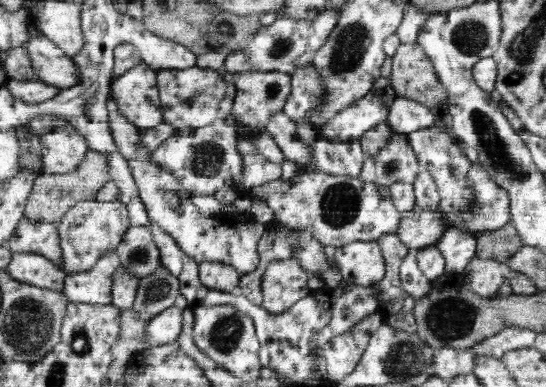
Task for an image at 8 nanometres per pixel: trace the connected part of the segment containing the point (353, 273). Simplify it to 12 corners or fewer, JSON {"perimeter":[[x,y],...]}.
{"perimeter":[[375,241],[331,249],[349,285],[370,287],[383,277]]}

